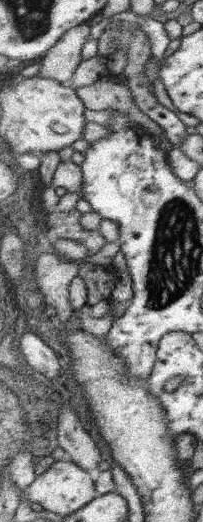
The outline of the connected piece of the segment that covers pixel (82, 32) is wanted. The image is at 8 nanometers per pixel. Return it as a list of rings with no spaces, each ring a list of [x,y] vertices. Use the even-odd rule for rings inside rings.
[[[86,23],[71,28],[44,57],[40,77],[68,84],[80,67],[82,50],[90,39],[90,26]]]

